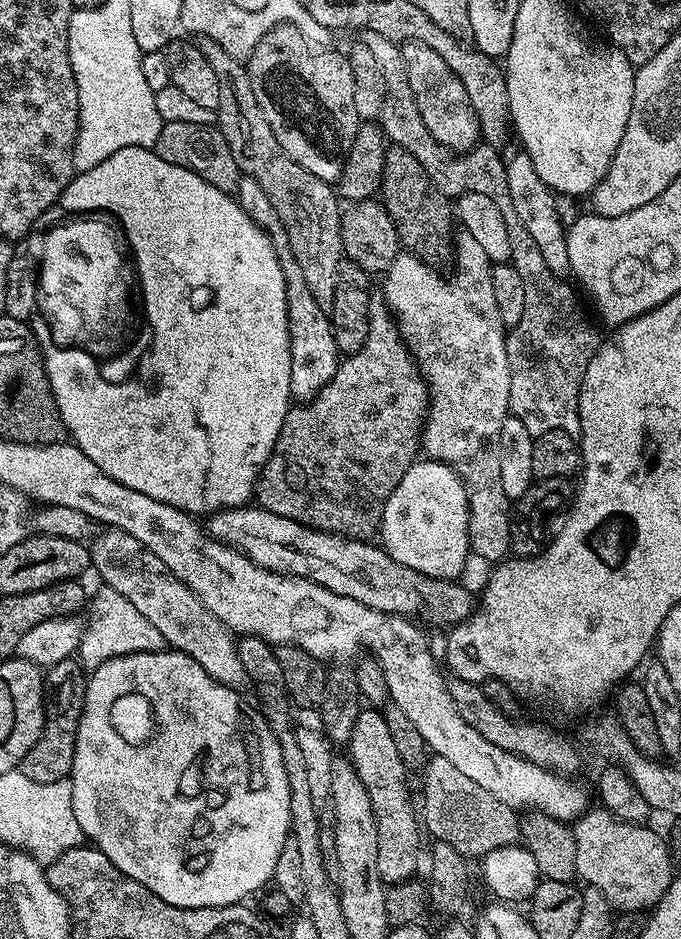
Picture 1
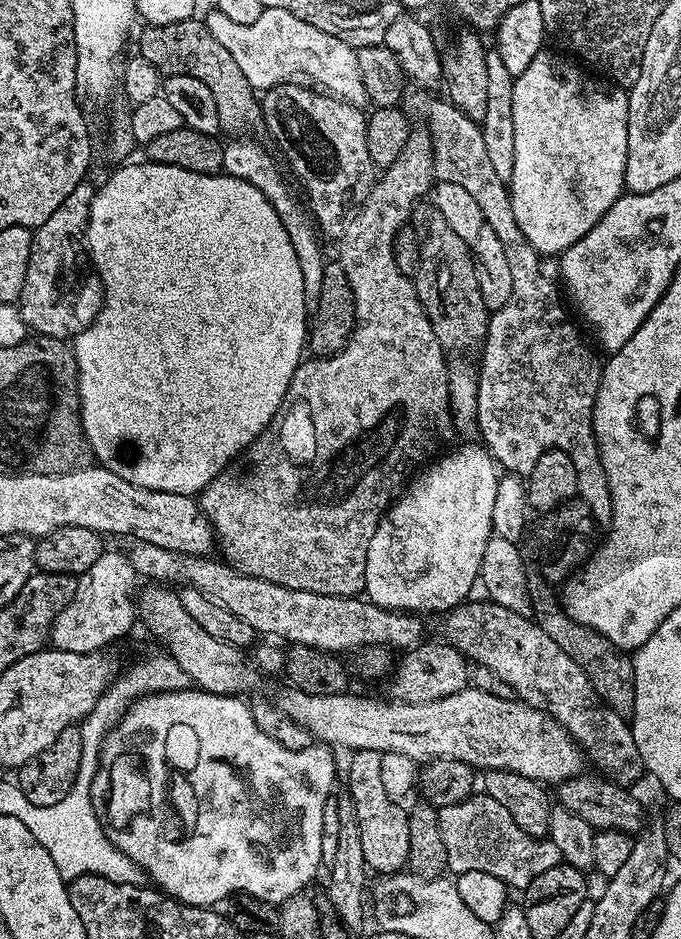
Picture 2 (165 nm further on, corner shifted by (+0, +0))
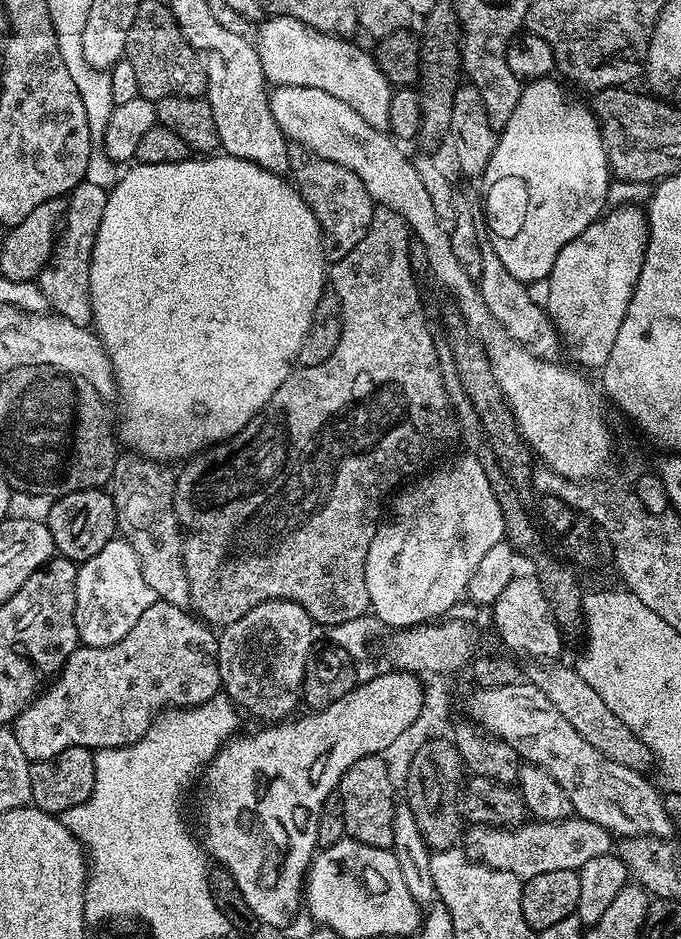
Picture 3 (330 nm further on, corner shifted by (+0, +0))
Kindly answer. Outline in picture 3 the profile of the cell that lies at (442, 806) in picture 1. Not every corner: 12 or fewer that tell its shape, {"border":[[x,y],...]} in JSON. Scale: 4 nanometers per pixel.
{"border":[[575,814],[478,824],[472,859],[522,882],[609,855],[612,833]]}

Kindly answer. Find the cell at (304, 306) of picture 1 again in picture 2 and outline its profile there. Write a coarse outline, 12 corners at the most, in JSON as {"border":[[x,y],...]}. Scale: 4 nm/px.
{"border":[[256,140],[224,144],[223,175],[274,206],[302,266],[306,298],[322,290],[322,238],[285,169]]}

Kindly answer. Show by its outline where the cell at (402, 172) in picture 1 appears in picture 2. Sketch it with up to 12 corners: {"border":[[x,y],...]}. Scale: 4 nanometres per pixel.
{"border":[[437,208],[410,224],[416,293],[448,354],[483,345],[490,313],[470,245]]}

